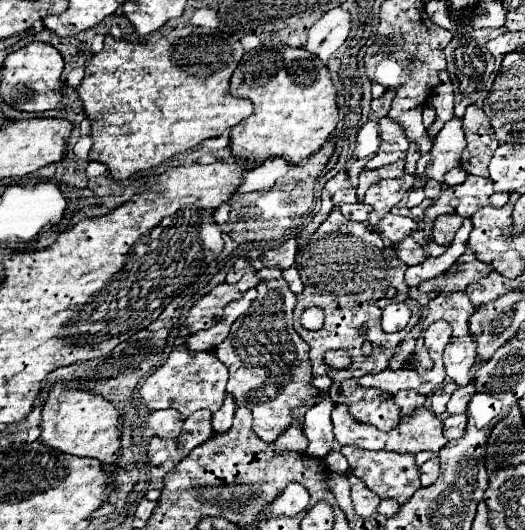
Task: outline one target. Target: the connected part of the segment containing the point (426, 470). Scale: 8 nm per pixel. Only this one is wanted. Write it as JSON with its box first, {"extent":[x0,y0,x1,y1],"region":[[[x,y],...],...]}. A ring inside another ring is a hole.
{"extent":[420,459,440,487],"region":[[[430,459],[420,467],[420,477],[422,477],[422,485],[428,487],[432,485],[440,475],[440,461],[438,459]]]}

